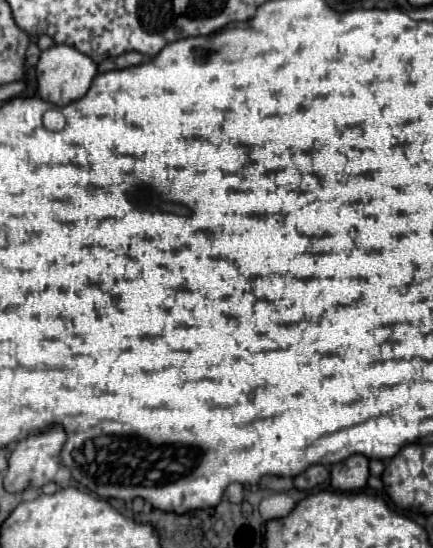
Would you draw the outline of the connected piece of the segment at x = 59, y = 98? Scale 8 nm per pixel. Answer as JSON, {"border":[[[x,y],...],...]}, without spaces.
{"border":[[[51,46],[49,50],[41,52],[35,72],[37,72],[39,98],[53,102],[57,106],[67,106],[85,96],[93,78],[97,76],[97,64],[89,56],[81,54],[79,50],[75,50],[71,46]]]}

